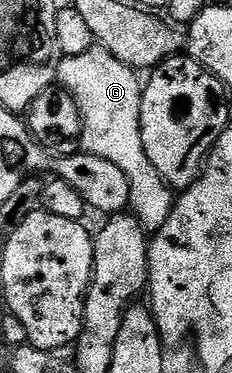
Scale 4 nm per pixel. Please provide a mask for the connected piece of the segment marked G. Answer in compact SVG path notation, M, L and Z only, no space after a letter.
M93 48L78 56L61 57L58 82L63 89L71 92L80 109L84 125L80 134L83 153L102 156L102 160L110 160L110 164L118 164L118 168L122 168L130 188L131 213L149 235L158 233L172 211L174 191L162 180L162 176L158 176L158 168L150 164L150 156L146 156L146 148L142 148L141 75L122 64L122 60L110 52Z

